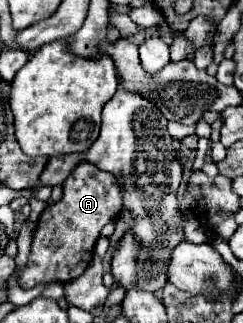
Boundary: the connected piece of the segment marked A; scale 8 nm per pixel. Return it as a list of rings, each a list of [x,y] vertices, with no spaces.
[[[92,163],[76,165],[62,183],[62,189],[62,199],[48,205],[38,219],[30,259],[18,279],[22,289],[30,289],[40,283],[68,283],[78,279],[92,261],[94,243],[100,237],[102,227],[114,221],[122,211],[122,189],[116,183],[116,177],[100,171]]]

